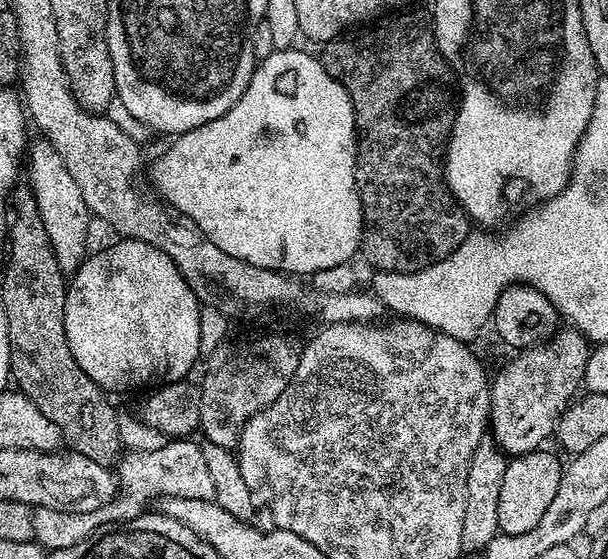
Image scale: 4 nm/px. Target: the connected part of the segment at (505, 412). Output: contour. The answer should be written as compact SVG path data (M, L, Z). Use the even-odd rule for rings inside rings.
M559 329L537 347L519 350L515 354L518 356L504 364L498 376L493 376L488 427L494 442L507 456L539 450L545 444L542 442L555 434L562 412L583 386L584 369L592 347L581 331L569 330Z

